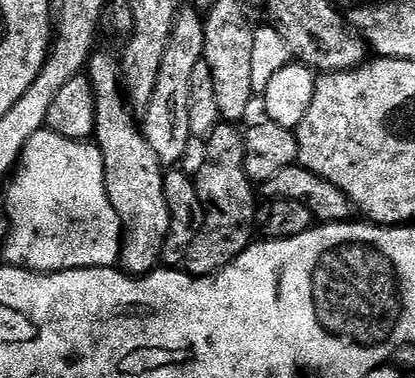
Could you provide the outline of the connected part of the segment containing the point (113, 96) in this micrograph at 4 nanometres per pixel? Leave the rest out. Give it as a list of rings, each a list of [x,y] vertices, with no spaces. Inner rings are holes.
[[[95,52],[90,58],[88,76],[96,95],[96,127],[93,140],[104,159],[104,183],[108,191],[108,199],[112,207],[116,207],[116,215],[122,224],[122,255],[120,265],[125,272],[131,275],[145,275],[159,268],[162,260],[164,239],[168,235],[168,199],[164,199],[164,166],[161,159],[148,147],[146,137],[143,135],[139,122],[134,121],[135,114],[128,104],[124,92],[122,70],[117,56],[110,53]]]

